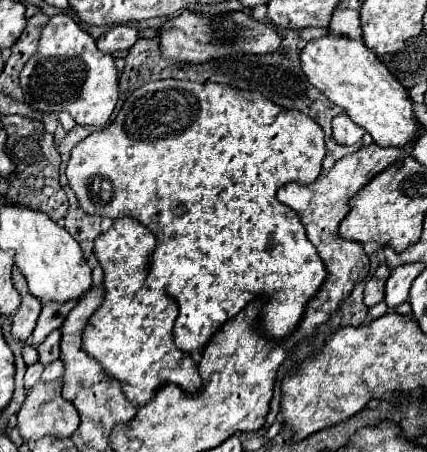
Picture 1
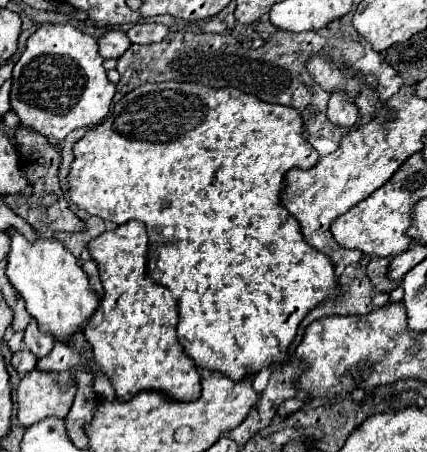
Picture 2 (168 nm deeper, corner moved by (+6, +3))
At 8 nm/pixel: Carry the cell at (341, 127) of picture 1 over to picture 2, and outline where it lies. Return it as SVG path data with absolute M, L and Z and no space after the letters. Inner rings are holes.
M334 92L330 96L328 102L328 120L334 122L336 126L344 126L344 128L352 128L358 122L358 108L354 108L354 104L350 104L350 100L346 100L346 96L340 96L342 92Z

